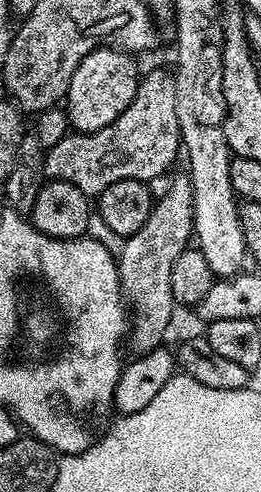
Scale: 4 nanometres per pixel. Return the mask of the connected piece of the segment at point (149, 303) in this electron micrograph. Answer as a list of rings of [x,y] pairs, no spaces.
[[[188,174],[177,175],[169,183],[169,188],[156,200],[151,217],[139,229],[139,233],[124,240],[116,256],[117,272],[128,302],[137,306],[137,316],[131,319],[131,330],[127,343],[134,347],[134,352],[153,351],[166,342],[165,330],[173,319],[173,294],[171,293],[171,265],[181,251],[190,246],[194,238],[193,185]]]

